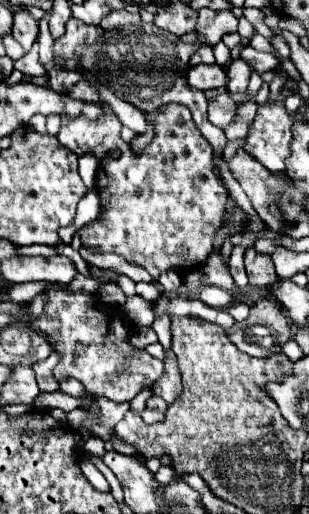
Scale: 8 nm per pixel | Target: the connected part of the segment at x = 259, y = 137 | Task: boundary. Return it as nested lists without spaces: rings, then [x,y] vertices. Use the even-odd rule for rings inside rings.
[[[283,86],[275,100],[259,104],[245,138],[245,150],[271,172],[283,172],[285,158],[289,156],[289,142],[293,136],[289,124],[293,124],[293,118],[289,118],[285,110],[285,98],[291,94],[293,90]]]

